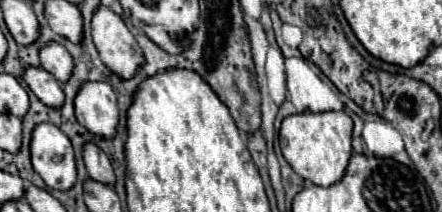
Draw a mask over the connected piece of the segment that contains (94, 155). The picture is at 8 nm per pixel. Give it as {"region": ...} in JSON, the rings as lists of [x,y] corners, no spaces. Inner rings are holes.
{"region":[[[89,142],[89,146],[85,146],[83,150],[83,160],[85,160],[85,166],[87,166],[87,172],[93,180],[101,182],[101,184],[109,184],[113,186],[115,184],[115,174],[113,174],[113,166],[107,158],[107,154],[97,148],[93,142]]]}

